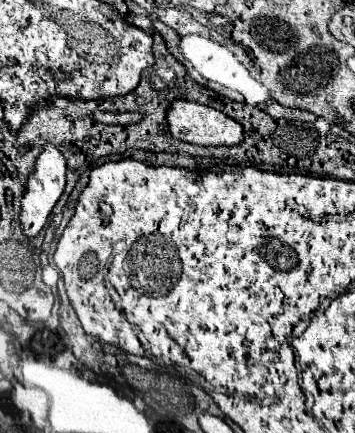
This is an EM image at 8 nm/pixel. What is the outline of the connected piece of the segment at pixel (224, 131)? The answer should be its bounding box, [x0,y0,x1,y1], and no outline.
[168,99,244,147]

